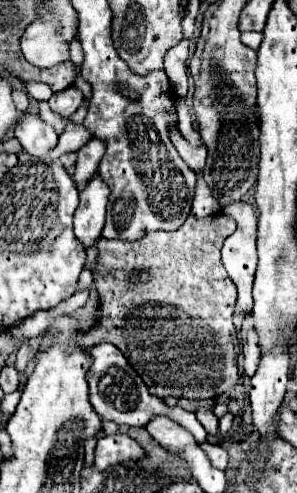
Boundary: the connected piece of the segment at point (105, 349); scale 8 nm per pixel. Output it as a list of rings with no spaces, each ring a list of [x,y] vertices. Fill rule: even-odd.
[[[100,343],[100,345],[94,345],[90,349],[90,353],[94,357],[94,363],[92,363],[92,367],[88,369],[88,375],[86,375],[88,385],[90,385],[90,403],[102,419],[114,421],[118,425],[124,423],[124,425],[130,425],[130,427],[144,427],[150,419],[154,419],[158,415],[168,415],[191,432],[198,443],[206,441],[208,434],[196,419],[195,414],[185,411],[179,406],[168,407],[162,399],[152,395],[148,391],[148,387],[144,385],[144,381],[140,379],[140,375],[130,367],[126,357],[116,349],[116,345]]]

